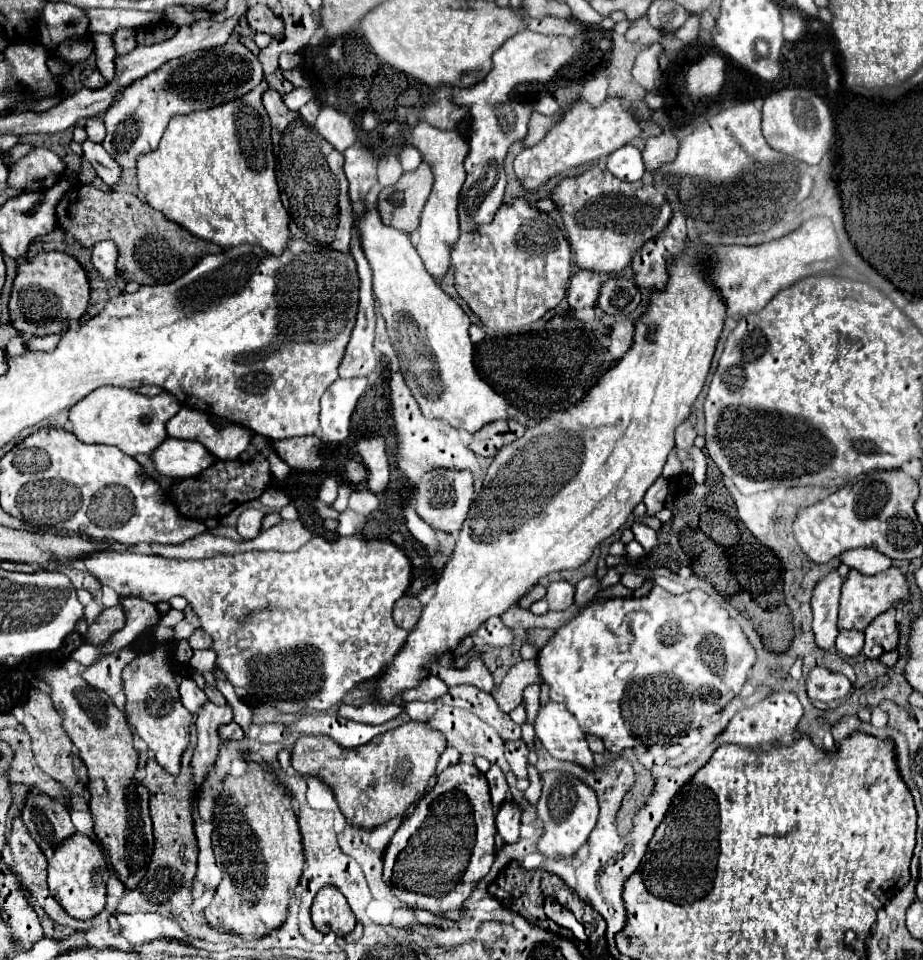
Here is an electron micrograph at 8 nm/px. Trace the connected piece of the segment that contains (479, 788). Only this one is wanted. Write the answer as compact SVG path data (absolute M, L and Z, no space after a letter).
M453 764L443 770L437 778L437 784L417 802L413 814L409 814L395 836L391 838L385 850L383 878L393 888L395 896L417 908L431 914L449 914L459 912L465 898L471 894L477 880L481 880L495 858L495 812L489 794L489 782L475 764Z

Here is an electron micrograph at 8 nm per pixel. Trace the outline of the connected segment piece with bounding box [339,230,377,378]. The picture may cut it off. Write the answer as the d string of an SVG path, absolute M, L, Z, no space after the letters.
M353 230L353 240L351 240L351 256L355 258L357 262L357 272L359 272L359 280L361 280L361 286L359 286L359 312L357 312L357 324L353 328L353 334L351 334L351 340L347 344L347 350L345 350L345 356L341 360L341 366L339 366L339 376L341 378L355 378L355 376L367 376L375 370L377 366L377 354L373 350L373 332L375 332L375 296L373 296L373 290L371 290L371 282L373 282L373 276L371 276L371 268L369 268L369 262L365 258L365 252L361 248L361 236L357 234L357 230Z

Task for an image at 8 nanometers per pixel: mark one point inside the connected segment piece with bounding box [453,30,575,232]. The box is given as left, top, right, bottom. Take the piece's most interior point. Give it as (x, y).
(497, 121)

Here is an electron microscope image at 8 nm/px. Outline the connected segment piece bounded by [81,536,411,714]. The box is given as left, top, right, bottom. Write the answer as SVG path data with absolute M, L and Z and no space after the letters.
M315 536L313 540L309 540L303 548L299 548L297 552L243 552L243 554L235 554L235 556L215 556L209 560L169 560L169 558L161 558L161 556L153 556L153 554L135 554L127 548L111 548L111 550L97 550L91 554L85 554L81 558L83 568L95 576L95 580L101 586L109 586L113 588L117 594L121 596L141 596L151 604L157 602L167 602L173 596L185 596L187 602L193 606L193 610L197 612L199 620L201 620L201 628L205 632L209 632L209 636L213 638L213 650L217 652L217 664L223 668L223 672L227 674L227 678L231 680L231 684L235 688L247 690L249 696L257 698L261 704L271 704L275 708L279 708L281 712L299 712L303 708L309 710L329 710L333 706L337 706L337 702L361 680L369 680L379 676L383 670L387 670L387 666L393 664L395 656L401 652L401 648L407 642L407 630L399 628L393 622L393 604L405 595L405 590L411 582L411 564L407 560L407 556L403 554L403 550L391 542L381 542L381 540L361 540L355 536L339 536L337 540L325 540L323 536Z

